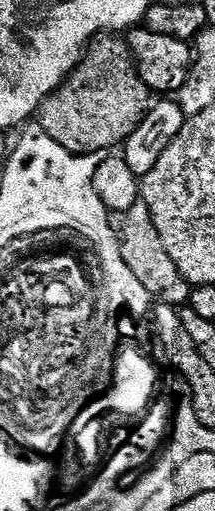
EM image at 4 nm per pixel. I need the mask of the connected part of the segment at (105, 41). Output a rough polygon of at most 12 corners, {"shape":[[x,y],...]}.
{"shape":[[96,34],[40,104],[71,154],[125,143],[152,105],[126,37]]}

